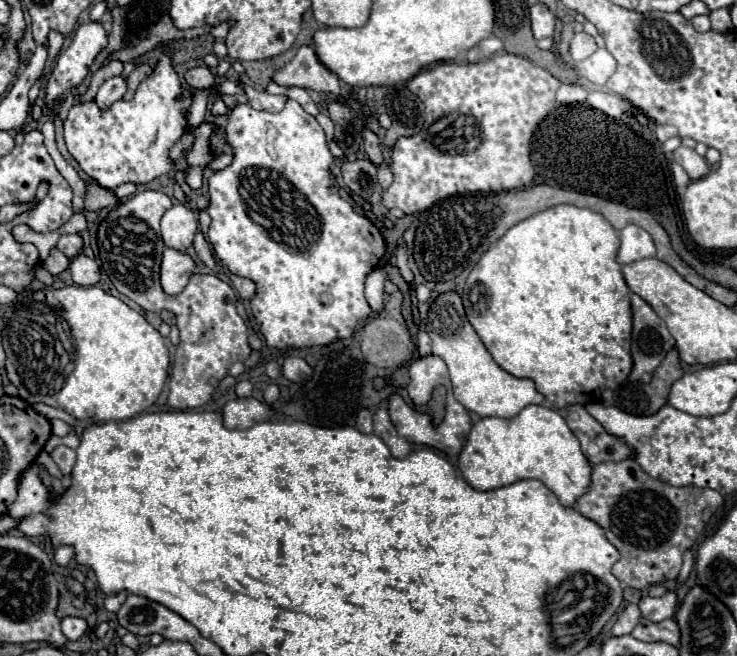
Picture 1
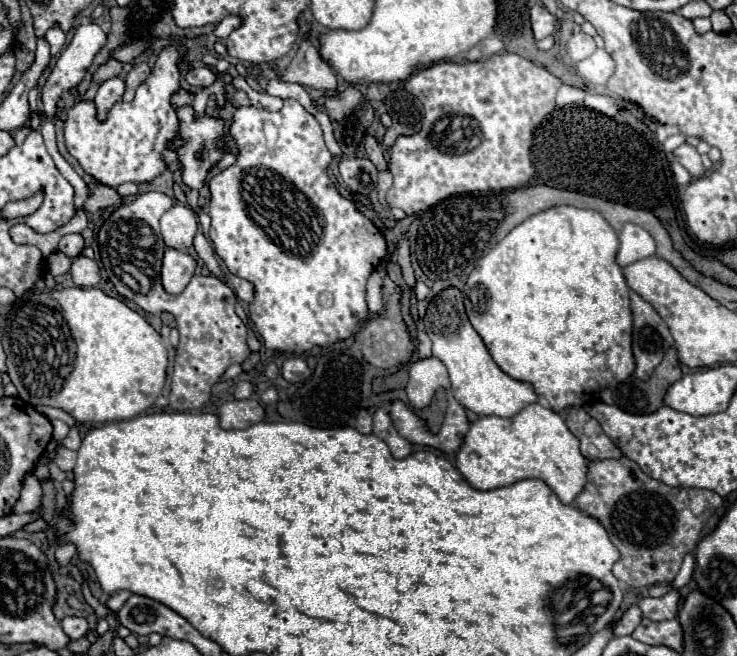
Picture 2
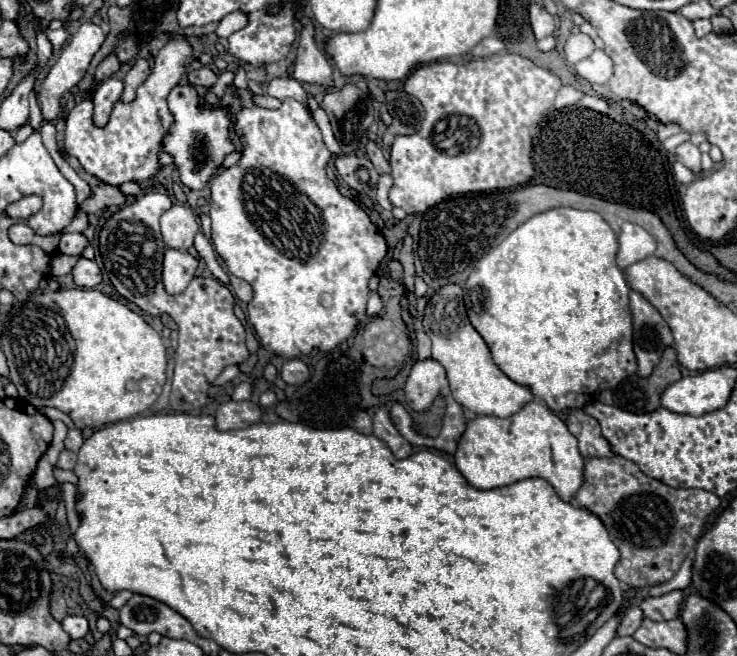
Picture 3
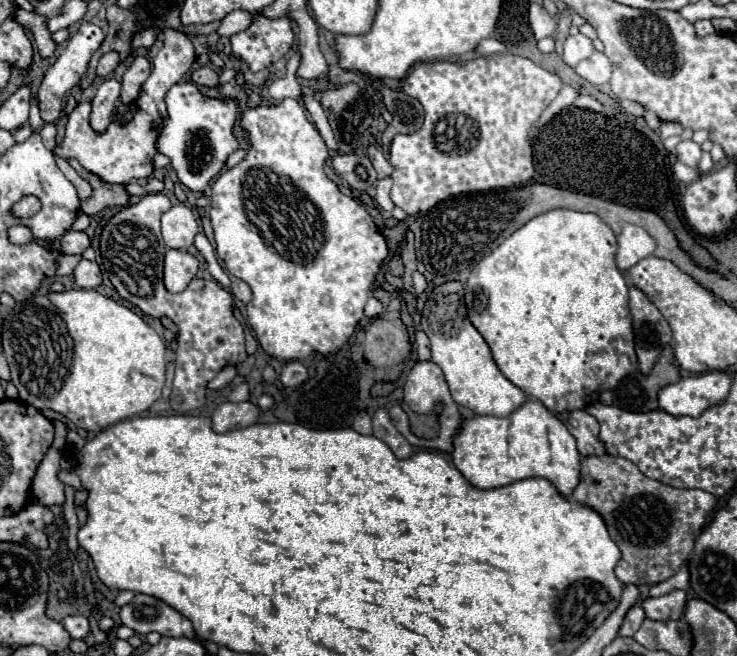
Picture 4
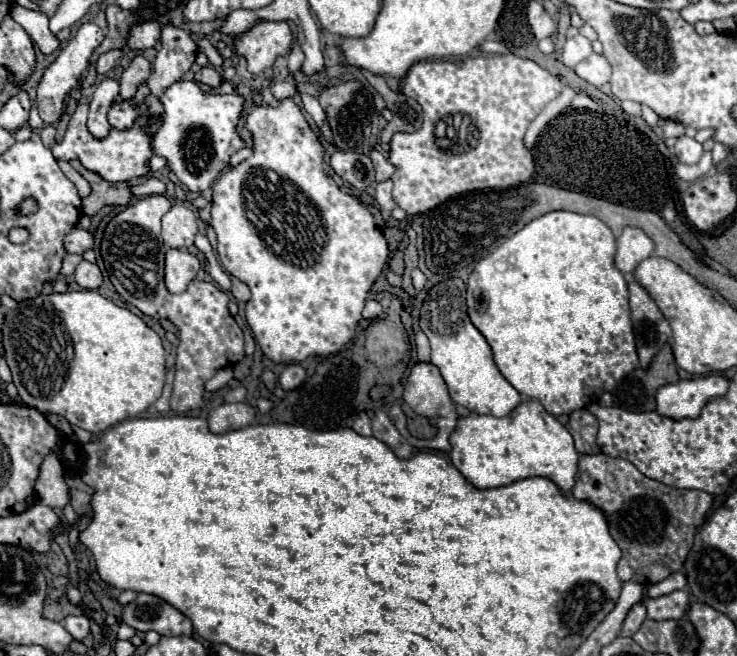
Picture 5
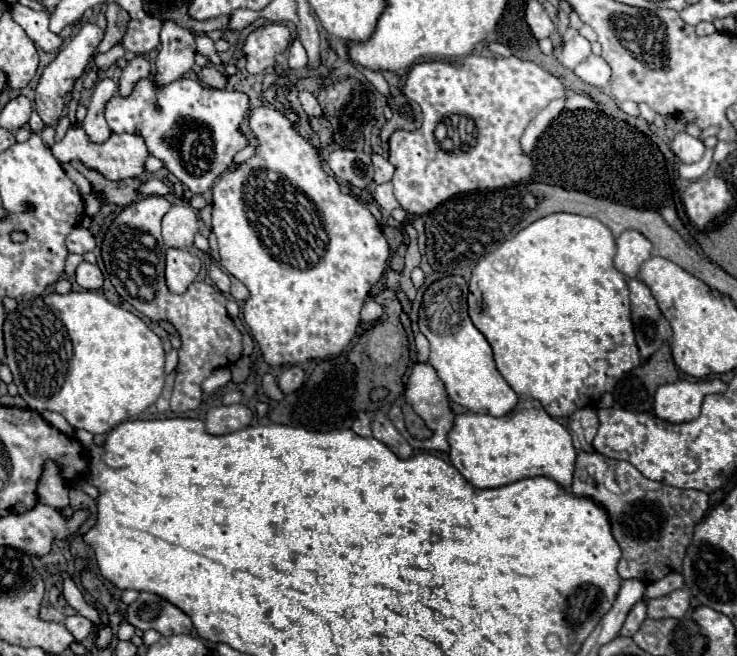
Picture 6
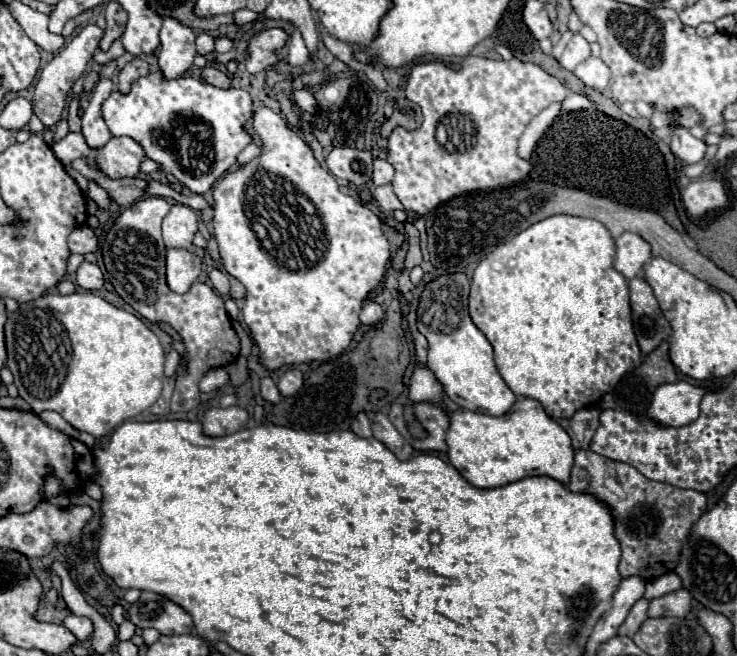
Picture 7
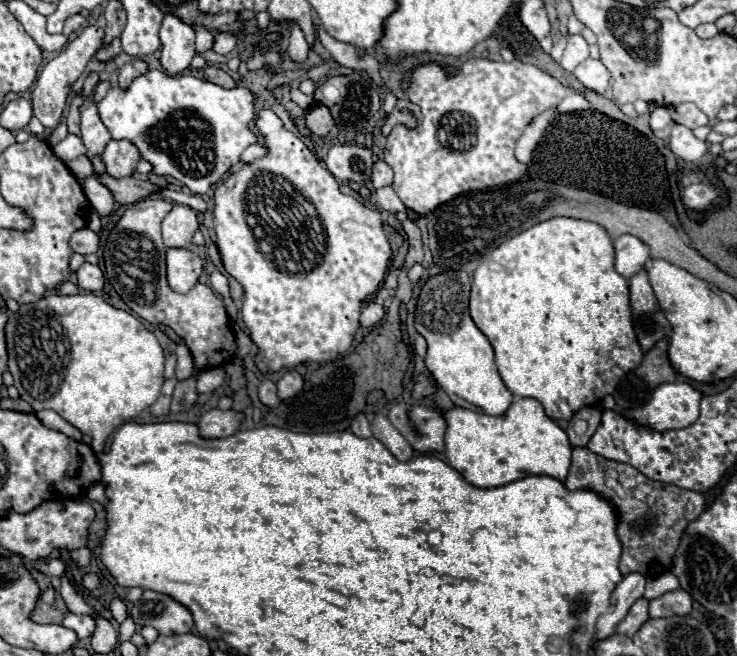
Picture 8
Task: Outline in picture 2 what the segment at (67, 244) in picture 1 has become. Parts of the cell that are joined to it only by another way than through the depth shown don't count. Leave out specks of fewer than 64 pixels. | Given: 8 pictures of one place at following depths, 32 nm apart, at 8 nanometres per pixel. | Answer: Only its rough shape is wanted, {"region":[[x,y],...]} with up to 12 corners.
{"region":[[80,234],[60,238],[58,250],[76,258],[84,250]]}

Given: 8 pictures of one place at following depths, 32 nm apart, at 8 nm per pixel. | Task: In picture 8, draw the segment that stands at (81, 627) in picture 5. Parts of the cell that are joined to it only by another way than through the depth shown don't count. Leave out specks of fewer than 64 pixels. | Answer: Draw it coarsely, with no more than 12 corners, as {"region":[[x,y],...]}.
{"region":[[66,614],[62,624],[80,640],[92,636],[94,618]]}

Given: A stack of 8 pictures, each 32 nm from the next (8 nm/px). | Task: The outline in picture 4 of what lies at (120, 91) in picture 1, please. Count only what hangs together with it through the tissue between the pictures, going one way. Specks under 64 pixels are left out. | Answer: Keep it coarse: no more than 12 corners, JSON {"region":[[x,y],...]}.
{"region":[[106,78],[92,100],[90,124],[96,132],[108,128],[122,84]]}

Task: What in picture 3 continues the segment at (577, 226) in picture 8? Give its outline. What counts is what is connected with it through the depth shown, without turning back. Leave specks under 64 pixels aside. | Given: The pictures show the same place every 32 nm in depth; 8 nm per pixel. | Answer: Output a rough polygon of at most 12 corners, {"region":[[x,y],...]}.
{"region":[[560,206],[464,298],[508,378],[584,408],[636,372],[616,232]]}

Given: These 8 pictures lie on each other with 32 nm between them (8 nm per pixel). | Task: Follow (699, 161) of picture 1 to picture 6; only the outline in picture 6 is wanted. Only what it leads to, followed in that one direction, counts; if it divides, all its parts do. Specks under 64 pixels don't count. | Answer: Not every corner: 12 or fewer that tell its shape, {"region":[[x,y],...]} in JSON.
{"region":[[686,132],[676,134],[672,152],[686,164],[702,158],[704,144]]}

